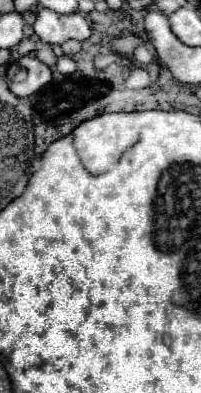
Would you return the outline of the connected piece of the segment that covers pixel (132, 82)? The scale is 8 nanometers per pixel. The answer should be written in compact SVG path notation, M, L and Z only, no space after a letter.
M132 66L130 76L128 76L128 80L126 80L126 86L132 88L132 90L138 90L138 88L146 88L148 82L150 82L148 72L146 72L142 66Z

